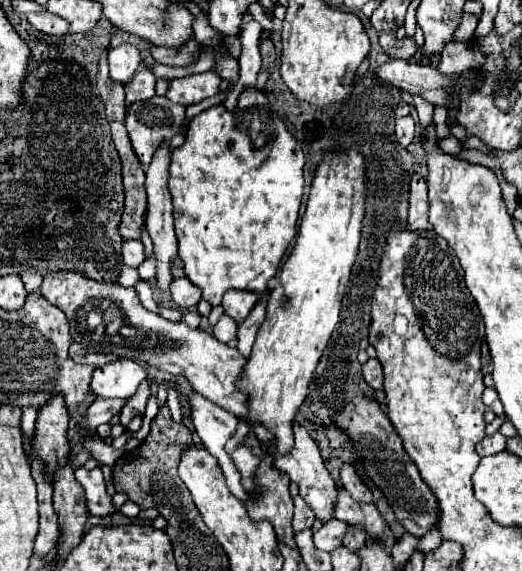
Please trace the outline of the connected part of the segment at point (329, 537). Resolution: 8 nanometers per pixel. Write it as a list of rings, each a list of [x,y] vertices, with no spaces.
[[[339,519],[327,521],[327,523],[323,523],[323,527],[317,533],[313,533],[313,543],[317,545],[319,551],[333,551],[335,547],[341,545],[345,531],[347,531],[345,521],[339,521]]]

